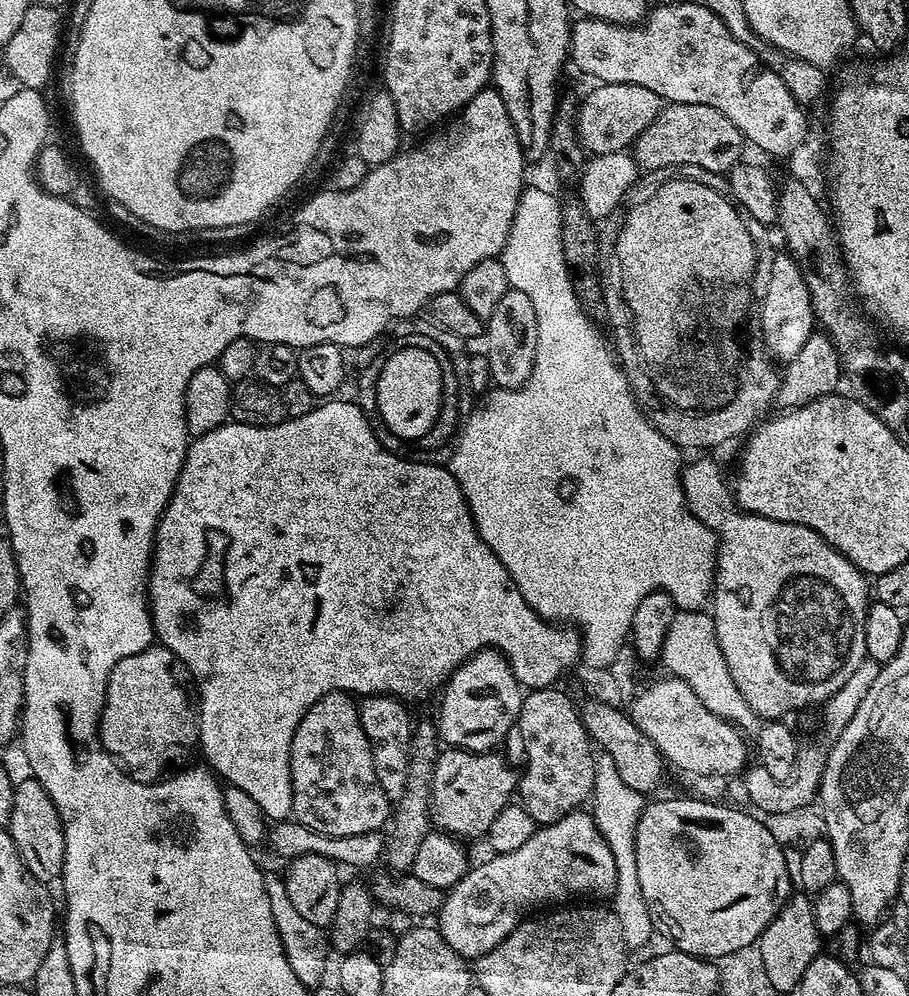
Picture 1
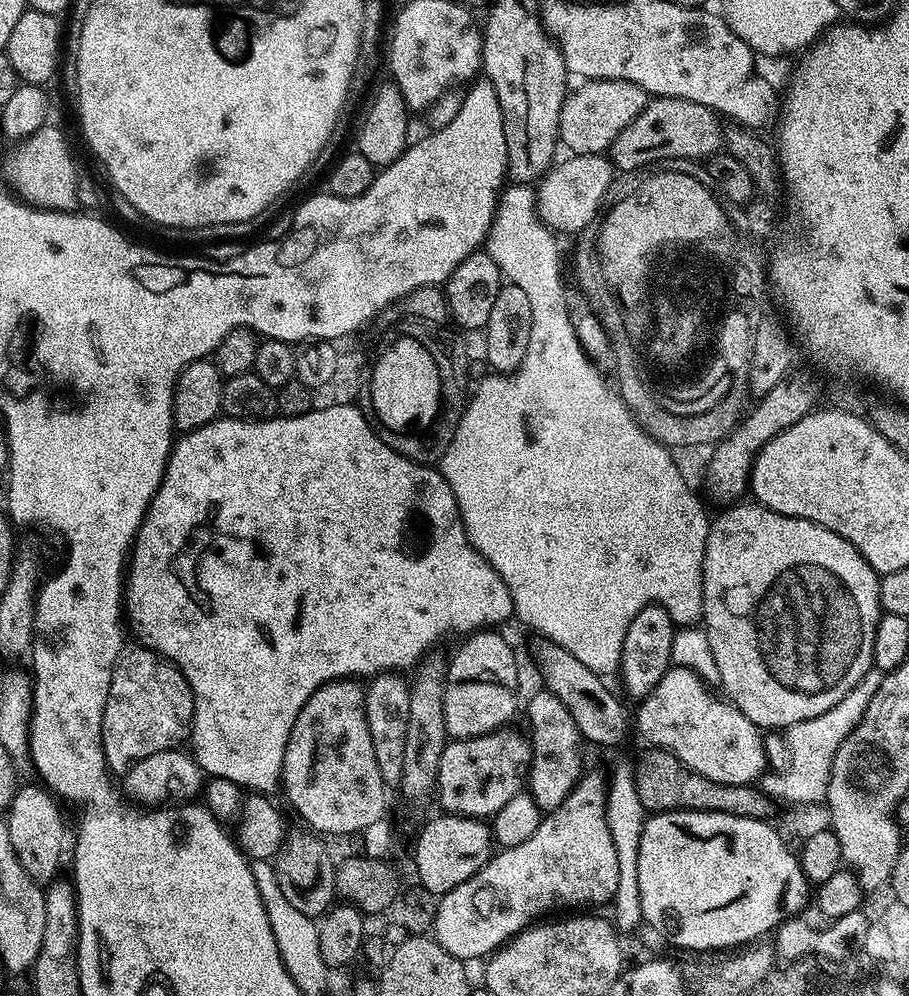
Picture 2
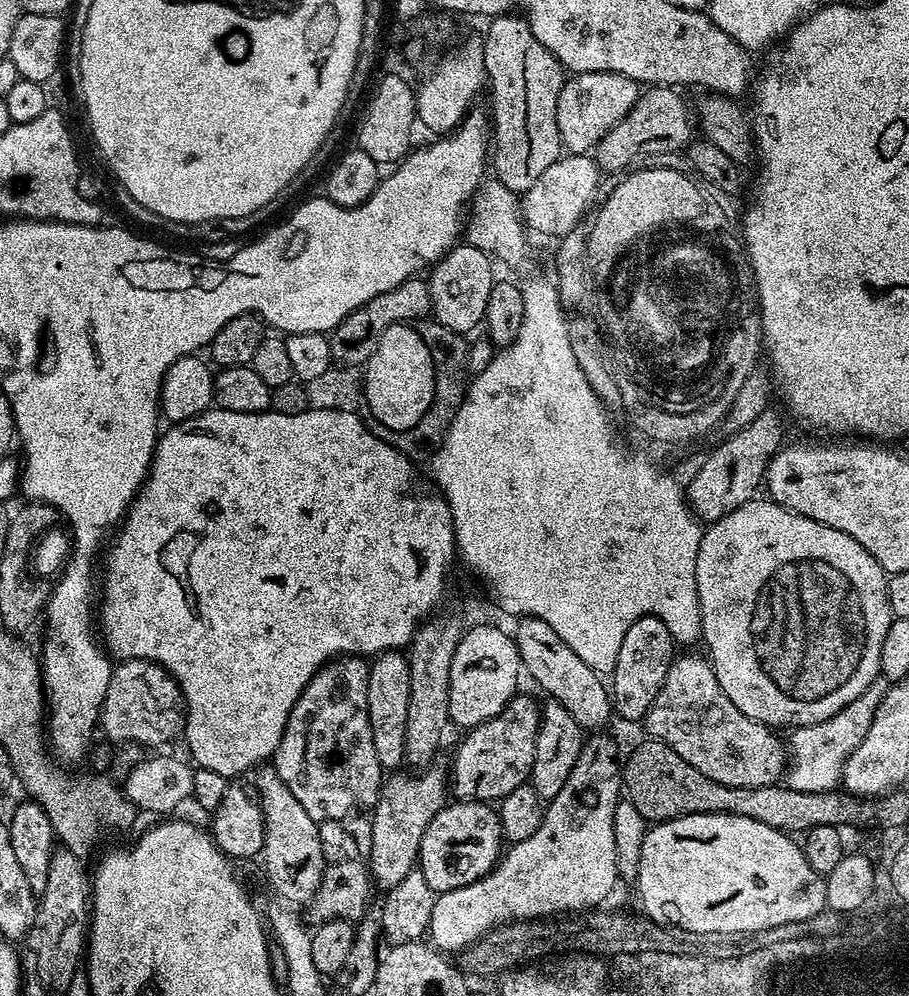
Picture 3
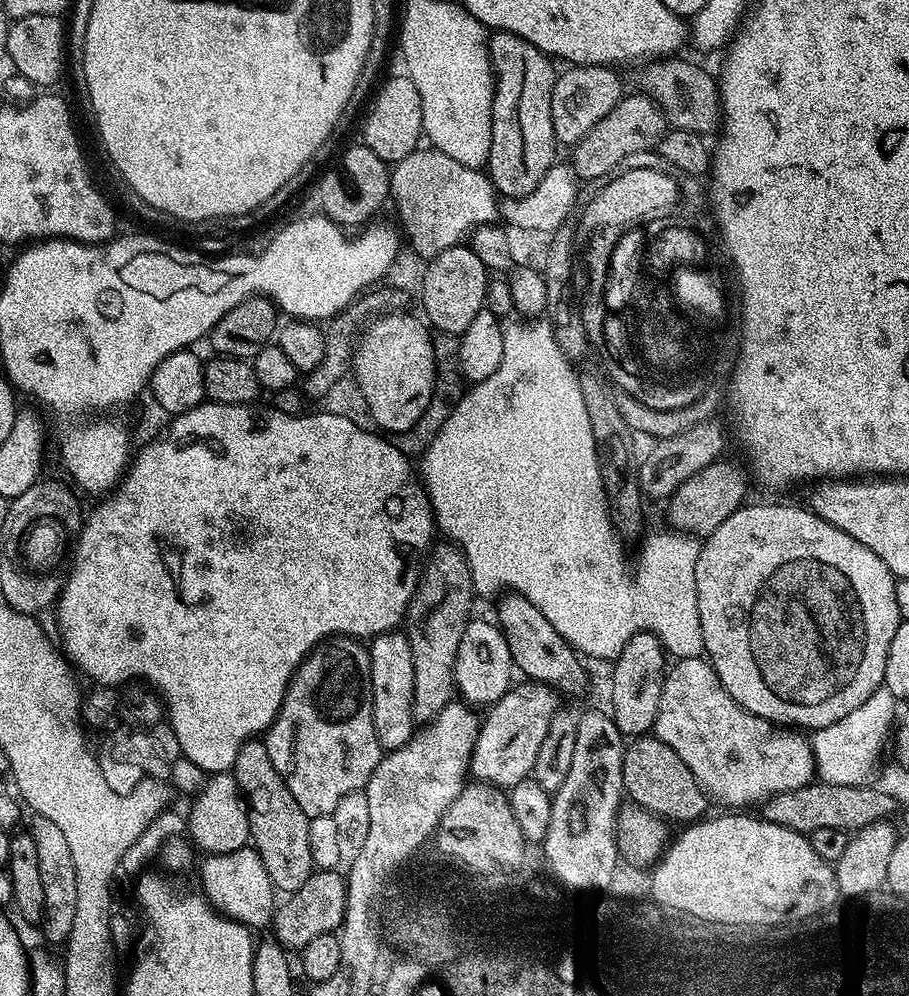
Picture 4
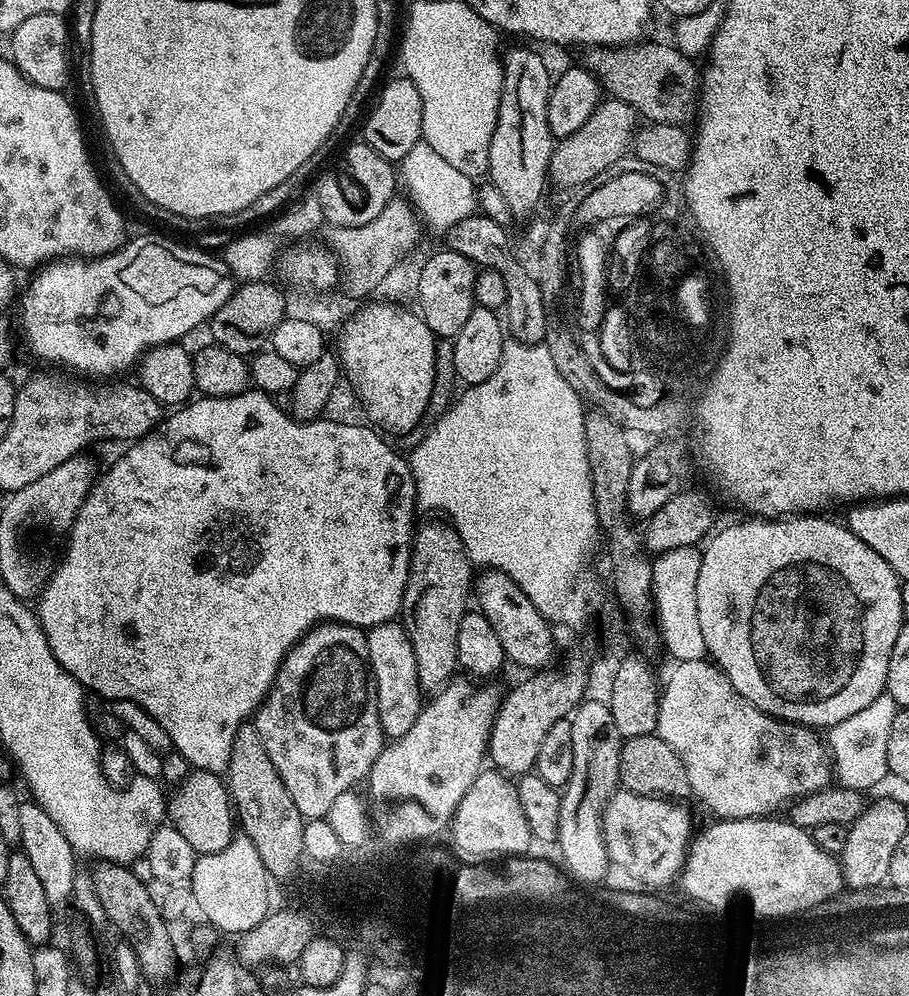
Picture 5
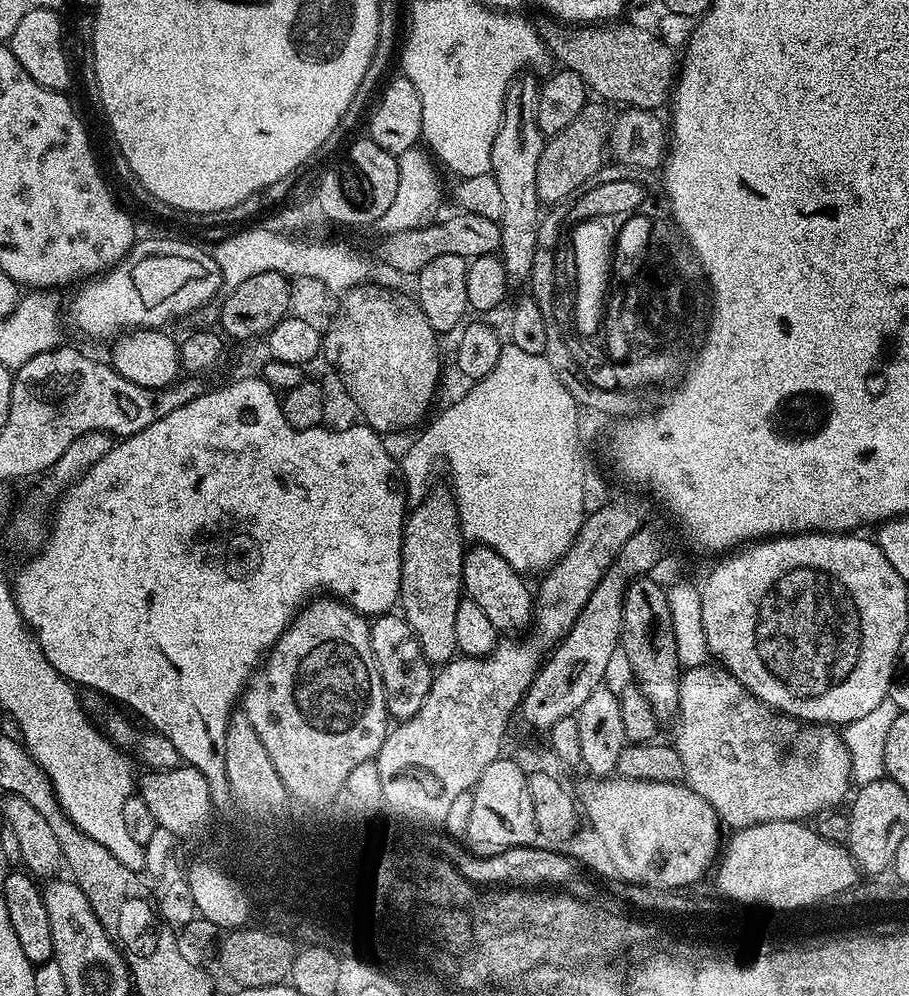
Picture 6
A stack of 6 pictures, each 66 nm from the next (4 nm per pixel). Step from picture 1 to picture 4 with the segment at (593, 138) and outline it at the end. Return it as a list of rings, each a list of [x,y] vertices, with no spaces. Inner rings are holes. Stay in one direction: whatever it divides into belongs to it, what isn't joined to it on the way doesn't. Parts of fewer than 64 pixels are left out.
[[[578,64],[565,69],[565,72],[561,71],[557,75],[556,85],[552,91],[550,118],[554,122],[557,141],[561,145],[575,146],[580,143],[583,136],[590,134],[590,130],[594,130],[594,126],[598,126],[598,122],[602,122],[602,118],[606,118],[606,114],[610,114],[610,110],[614,110],[614,106],[622,98],[622,91],[620,92],[620,80],[612,73],[615,71],[611,67],[602,64]]]

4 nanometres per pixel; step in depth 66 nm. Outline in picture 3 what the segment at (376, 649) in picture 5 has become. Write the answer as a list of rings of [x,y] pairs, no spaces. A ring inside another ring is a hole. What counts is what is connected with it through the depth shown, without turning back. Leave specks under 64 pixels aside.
[[[399,651],[381,653],[369,667],[367,708],[375,753],[383,769],[396,770],[403,765],[405,754],[406,717],[410,698],[410,672],[407,657]]]

